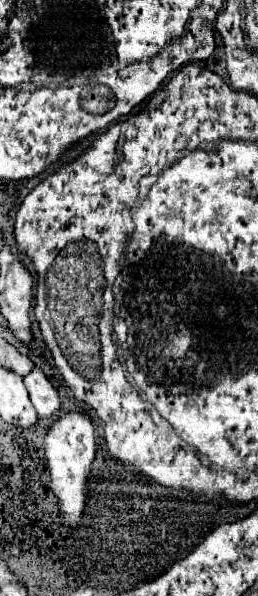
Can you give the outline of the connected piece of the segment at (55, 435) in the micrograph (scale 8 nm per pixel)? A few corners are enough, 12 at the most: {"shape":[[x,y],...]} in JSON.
{"shape":[[70,410],[44,450],[64,524],[82,520],[96,452],[88,414]]}

